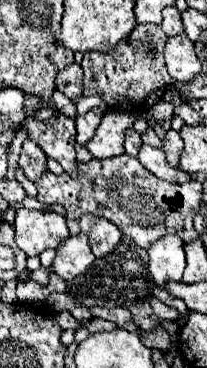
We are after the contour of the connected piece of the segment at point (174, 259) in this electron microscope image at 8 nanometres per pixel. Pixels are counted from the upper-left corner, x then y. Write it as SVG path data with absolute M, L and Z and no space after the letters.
M163 236L151 244L149 252L149 272L157 288L165 290L169 280L181 280L185 268L183 240L177 236Z

